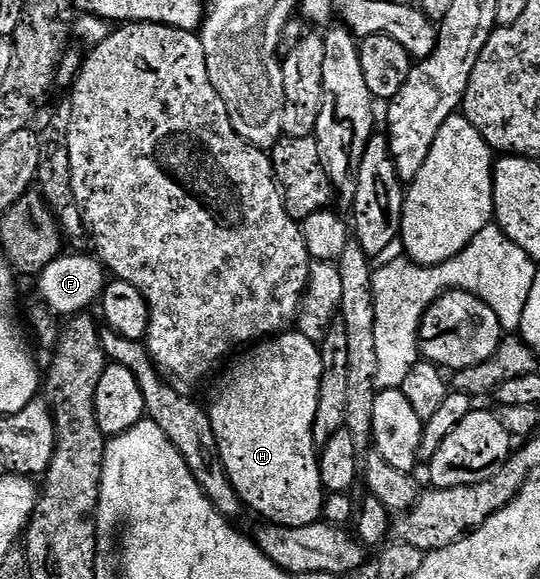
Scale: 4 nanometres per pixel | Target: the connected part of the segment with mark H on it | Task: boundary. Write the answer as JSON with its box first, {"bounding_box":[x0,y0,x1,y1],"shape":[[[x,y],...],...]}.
{"bounding_box":[209,330,328,525],"shape":[[[287,330],[278,333],[277,336],[259,340],[249,350],[243,351],[237,357],[234,369],[230,372],[230,381],[226,384],[226,389],[218,396],[214,408],[209,409],[211,425],[214,428],[215,438],[218,439],[219,452],[222,455],[223,466],[229,476],[229,481],[233,489],[240,495],[247,496],[254,504],[259,504],[262,508],[267,508],[270,512],[275,512],[275,517],[289,522],[291,525],[316,524],[323,519],[323,508],[326,504],[328,489],[322,479],[322,465],[320,463],[320,448],[315,444],[313,438],[314,423],[316,422],[317,404],[320,402],[321,380],[322,380],[322,353],[319,345],[314,345],[314,340],[310,336],[305,336],[302,332]]]}

